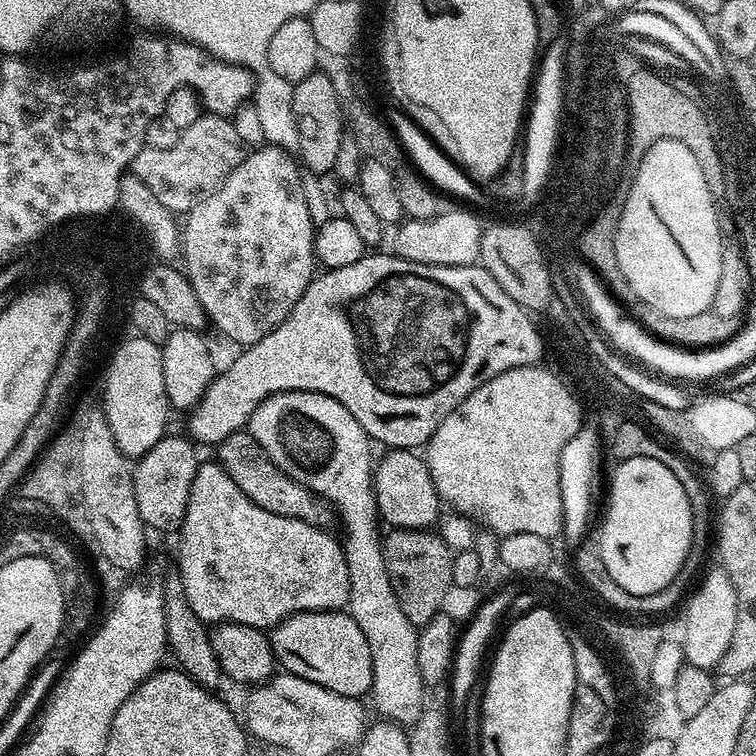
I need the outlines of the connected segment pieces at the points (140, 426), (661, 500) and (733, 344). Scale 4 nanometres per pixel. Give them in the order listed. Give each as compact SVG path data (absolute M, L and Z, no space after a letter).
M135 334L129 335L129 340L124 340L116 348L116 353L108 360L108 373L104 376L104 396L102 392L102 411L106 422L110 426L110 434L114 434L114 442L118 444L118 450L122 452L124 456L129 458L139 458L146 454L146 450L150 450L150 446L157 444L164 435L169 431L168 428L168 412L170 413L170 405L166 398L166 382L162 382L162 347L159 344L150 342L146 338L137 336Z
M630 457L621 459L621 461L621 464L612 472L612 485L608 488L608 509L605 510L604 521L600 524L598 543L602 554L602 562L606 562L606 570L610 574L610 578L614 578L614 582L618 582L618 586L622 586L622 590L626 590L631 596L645 596L670 586L670 582L678 574L678 570L682 570L687 552L690 550L690 545L688 544L688 504L684 504L686 495L682 482L678 481L673 471L658 461L657 458Z
M632 321L629 326L620 326L614 332L618 334L611 334L612 338L620 348L623 348L629 359L635 360L639 365L665 379L676 382L710 380L722 374L729 375L740 367L740 337L737 334L718 347L688 349L653 336L649 331L638 328L635 321Z

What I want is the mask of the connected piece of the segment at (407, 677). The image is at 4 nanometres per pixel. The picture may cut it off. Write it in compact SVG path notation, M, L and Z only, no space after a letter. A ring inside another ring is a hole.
M279 392L273 396L267 396L254 410L252 417L248 419L246 431L252 435L254 442L258 442L258 446L262 446L262 450L266 450L270 462L274 462L274 466L278 466L278 470L282 470L282 474L286 474L290 478L294 478L294 482L306 486L315 496L320 497L321 500L331 505L335 515L336 512L340 515L340 524L344 527L345 536L343 536L342 540L344 557L346 558L346 566L350 570L350 598L348 599L346 611L348 615L354 618L354 622L358 622L358 627L362 629L366 642L370 642L370 658L372 659L372 690L370 700L376 703L376 708L384 715L381 717L385 721L401 726L412 726L423 712L426 685L422 682L422 674L418 674L418 629L412 625L410 618L406 618L406 614L402 614L402 606L398 606L398 598L394 598L394 586L390 586L390 574L386 574L382 532L376 529L376 520L378 524L376 491L372 488L372 473L374 471L373 441L369 440L368 435L362 430L360 423L354 418L354 414L350 414L350 410L346 410L346 406L342 406L342 402L338 402L321 392Z

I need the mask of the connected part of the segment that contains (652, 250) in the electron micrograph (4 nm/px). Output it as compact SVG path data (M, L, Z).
M660 140L655 142L645 152L640 164L636 168L635 175L631 177L623 197L623 212L621 214L621 226L615 237L618 266L624 275L623 283L632 287L632 292L637 296L640 304L648 304L654 311L668 318L692 318L694 315L709 311L712 307L712 299L718 287L720 270L720 250L722 245L722 233L720 229L720 213L717 211L714 189L705 181L702 166L694 158L693 151L685 145L674 140Z

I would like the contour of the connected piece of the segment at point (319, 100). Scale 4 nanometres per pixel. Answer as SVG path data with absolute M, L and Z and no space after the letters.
M317 70L294 85L294 122L298 130L298 160L307 171L325 174L341 159L339 143L346 137L346 116L340 113L342 101L336 96L334 84L323 71Z

